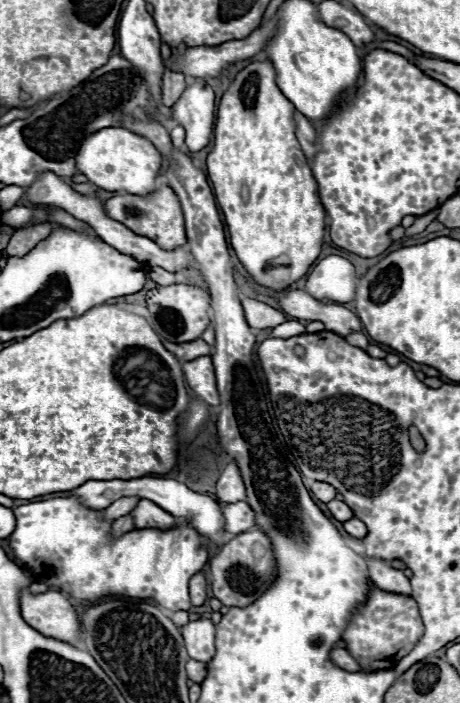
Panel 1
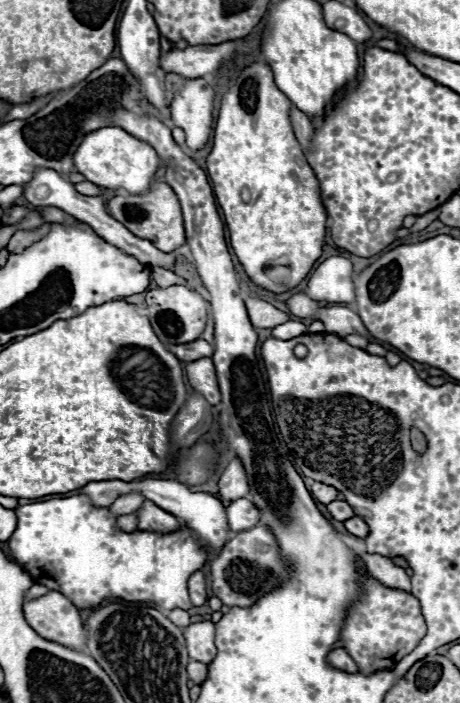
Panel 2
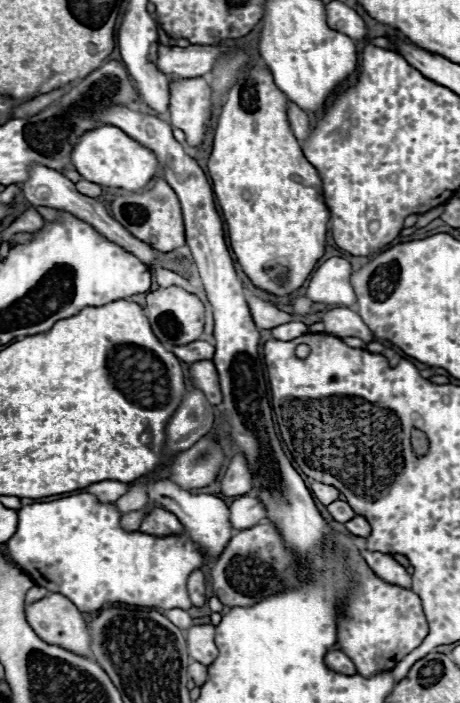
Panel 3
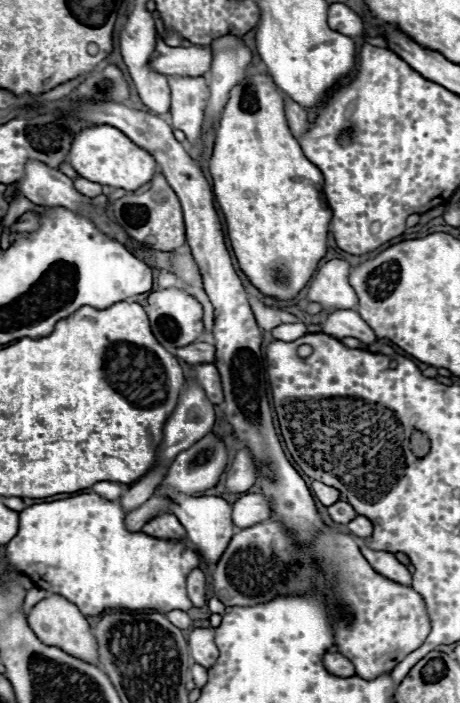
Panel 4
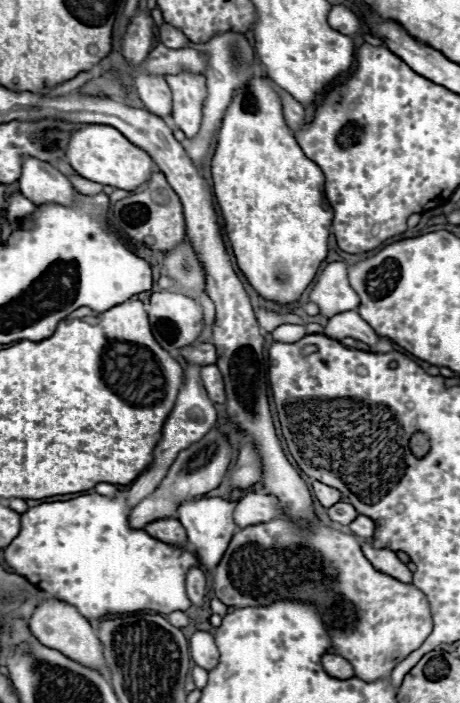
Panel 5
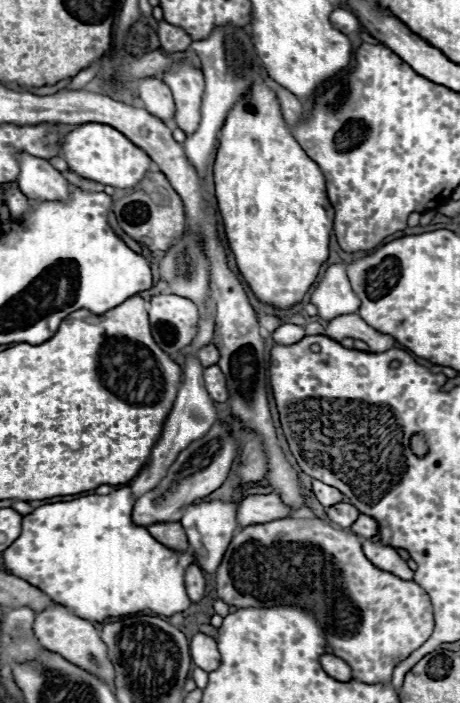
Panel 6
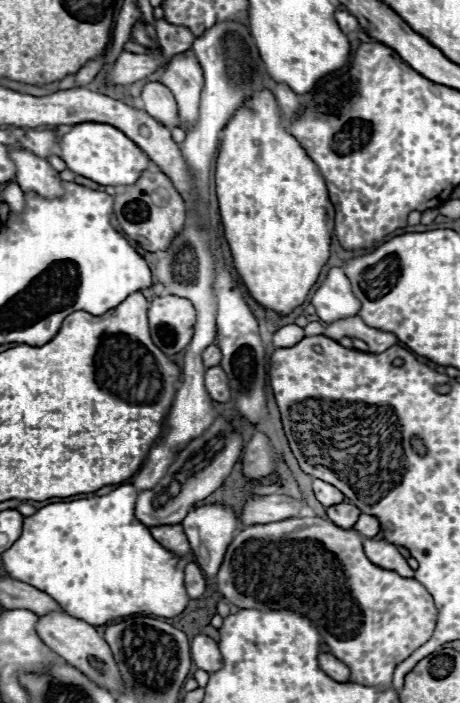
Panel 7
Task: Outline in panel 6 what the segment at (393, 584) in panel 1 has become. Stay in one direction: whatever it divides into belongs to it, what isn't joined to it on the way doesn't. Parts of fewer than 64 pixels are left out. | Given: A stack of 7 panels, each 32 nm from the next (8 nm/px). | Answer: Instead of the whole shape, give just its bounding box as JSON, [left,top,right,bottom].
[362,540,414,580]

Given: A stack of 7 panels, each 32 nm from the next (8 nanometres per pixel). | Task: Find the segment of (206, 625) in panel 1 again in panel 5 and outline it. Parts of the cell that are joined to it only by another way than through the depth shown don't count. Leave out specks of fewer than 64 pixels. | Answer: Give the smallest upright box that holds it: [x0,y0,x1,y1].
[190,630,220,670]

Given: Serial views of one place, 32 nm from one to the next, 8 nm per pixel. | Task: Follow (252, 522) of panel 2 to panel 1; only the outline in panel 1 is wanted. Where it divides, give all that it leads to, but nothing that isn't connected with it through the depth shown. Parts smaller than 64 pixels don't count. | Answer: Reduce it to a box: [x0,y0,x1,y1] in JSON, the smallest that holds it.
[222,500,254,534]

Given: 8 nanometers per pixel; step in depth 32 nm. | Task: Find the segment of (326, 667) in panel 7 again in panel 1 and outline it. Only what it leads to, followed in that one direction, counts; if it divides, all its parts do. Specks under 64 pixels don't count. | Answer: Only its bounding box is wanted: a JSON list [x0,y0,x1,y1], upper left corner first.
[332,648,362,672]

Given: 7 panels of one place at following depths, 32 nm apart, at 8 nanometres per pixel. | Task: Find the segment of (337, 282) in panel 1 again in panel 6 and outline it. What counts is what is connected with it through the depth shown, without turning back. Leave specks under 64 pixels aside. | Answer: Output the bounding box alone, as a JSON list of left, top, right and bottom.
[310,264,360,320]

